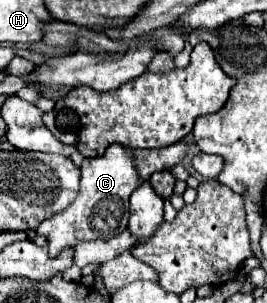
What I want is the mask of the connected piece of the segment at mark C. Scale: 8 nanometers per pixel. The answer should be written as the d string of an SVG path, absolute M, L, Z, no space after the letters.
M112 144L102 156L86 158L80 166L80 194L78 198L62 212L38 226L38 234L46 236L50 258L58 256L64 248L74 248L76 242L84 240L110 240L126 230L128 224L128 198L136 186L140 186L140 176L136 174L132 150Z

